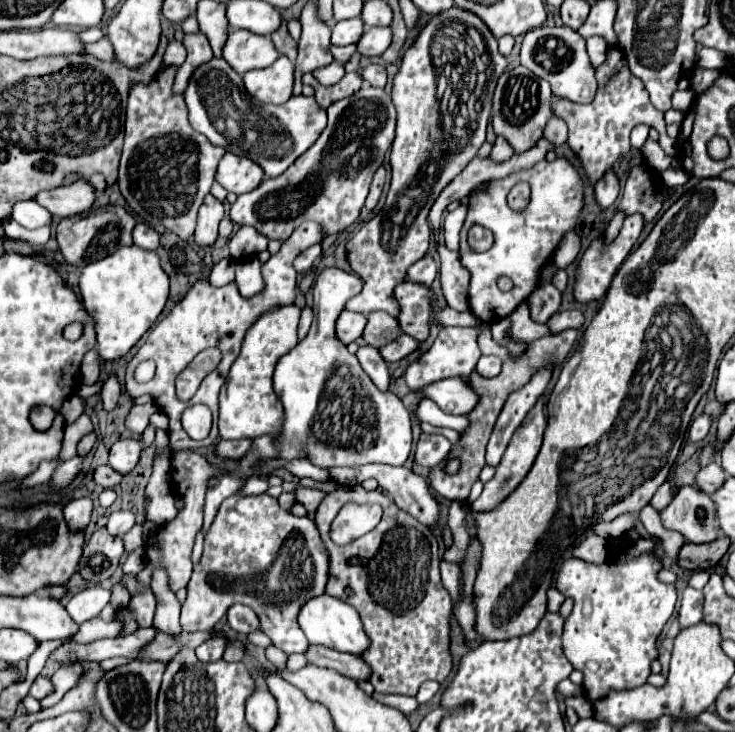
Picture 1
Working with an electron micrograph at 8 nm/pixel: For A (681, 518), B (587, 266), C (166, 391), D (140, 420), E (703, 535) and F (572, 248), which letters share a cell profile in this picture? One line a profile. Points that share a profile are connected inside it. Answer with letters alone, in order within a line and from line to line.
A E
B
C
D
F

